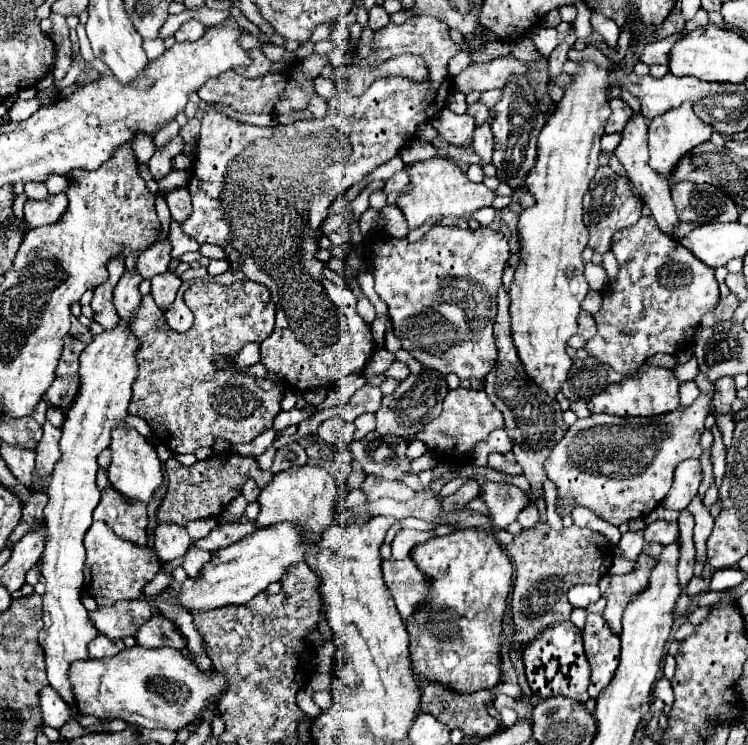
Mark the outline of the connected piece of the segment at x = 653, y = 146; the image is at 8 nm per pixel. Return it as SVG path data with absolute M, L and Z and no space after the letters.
M683 103L681 107L671 109L671 111L667 111L667 113L663 113L663 115L659 115L659 117L655 117L655 119L649 121L649 141L647 141L647 143L649 143L649 163L647 163L647 165L649 165L657 175L669 179L669 177L673 175L677 163L679 163L693 147L697 147L697 145L709 141L711 133L713 133L713 127L707 125L707 123L703 123L703 121L693 113L693 107L691 107L689 103Z

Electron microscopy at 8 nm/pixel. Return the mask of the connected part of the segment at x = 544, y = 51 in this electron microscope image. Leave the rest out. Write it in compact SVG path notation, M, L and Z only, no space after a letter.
M541 27L539 29L539 35L535 35L535 47L539 49L539 53L541 55L545 55L545 57L549 57L551 53L553 53L553 49L557 47L557 29L545 29L545 27Z

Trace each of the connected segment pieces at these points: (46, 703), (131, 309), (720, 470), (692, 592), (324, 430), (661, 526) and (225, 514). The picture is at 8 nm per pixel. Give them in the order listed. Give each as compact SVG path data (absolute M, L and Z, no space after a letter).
M45 685L39 691L39 703L41 703L41 713L43 713L45 725L59 729L63 723L67 723L67 719L69 719L67 703L51 685Z
M125 273L115 287L115 309L123 321L133 321L133 315L141 303L141 293L137 285L143 281L137 273Z
M715 423L711 429L715 441L711 445L711 463L713 463L713 477L715 477L715 485L721 487L723 483L723 473L725 473L725 445L721 441L721 429Z
M693 577L693 579L689 581L687 595L689 595L689 597L697 597L697 595L701 595L707 587L709 587L709 583L707 583L703 577Z
M333 417L333 419L327 419L317 435L325 441L325 443L331 443L331 445L337 445L337 447L347 447L351 443L351 437L355 435L355 423L349 423L341 417Z
M655 521L645 527L645 541L651 543L661 543L661 545L671 545L673 541L679 539L679 527L677 523L667 523L667 521Z
M242 495L235 498L219 515L218 520L224 520L226 523L236 523L243 514L248 503Z

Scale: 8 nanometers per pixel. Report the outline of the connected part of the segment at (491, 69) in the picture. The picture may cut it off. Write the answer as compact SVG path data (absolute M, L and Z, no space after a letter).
M495 59L489 63L471 61L457 77L453 77L453 91L469 95L471 91L501 89L511 73L525 73L525 65L517 59Z

